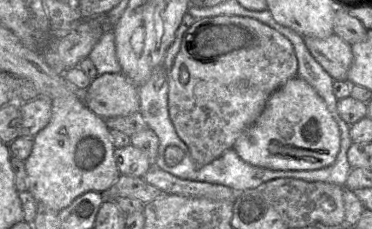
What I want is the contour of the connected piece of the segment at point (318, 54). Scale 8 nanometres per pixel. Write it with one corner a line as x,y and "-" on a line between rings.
336,34
327,38
303,38
313,58
334,80
347,80
348,71
353,61
351,44

